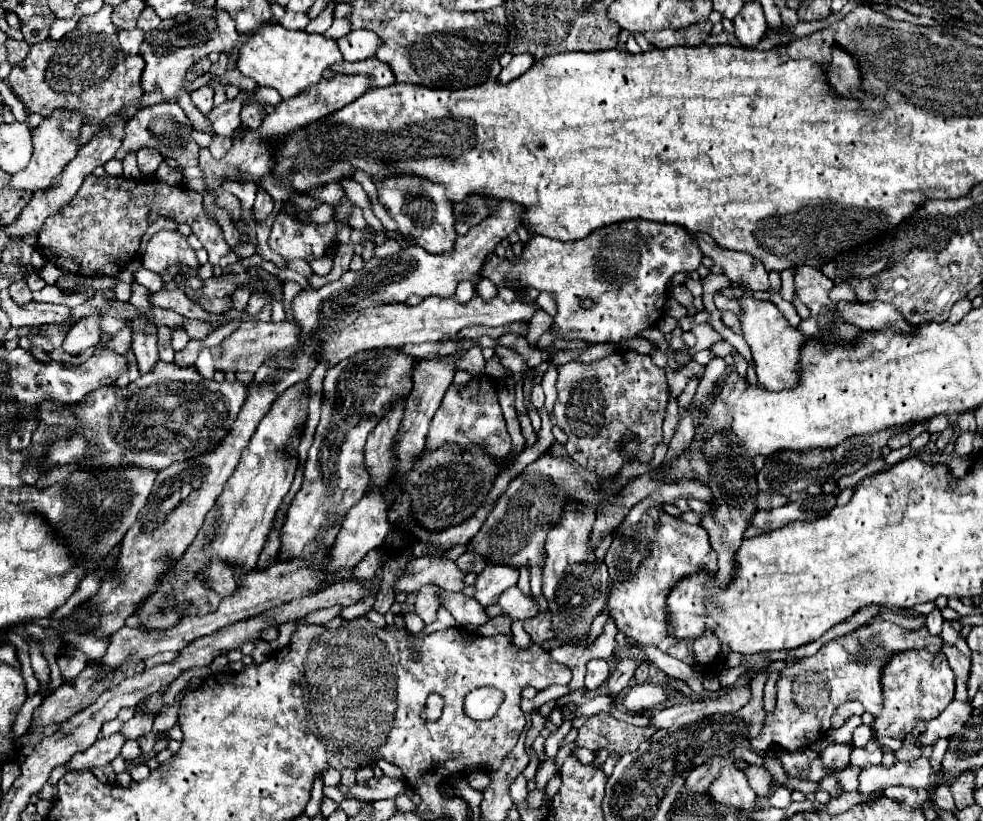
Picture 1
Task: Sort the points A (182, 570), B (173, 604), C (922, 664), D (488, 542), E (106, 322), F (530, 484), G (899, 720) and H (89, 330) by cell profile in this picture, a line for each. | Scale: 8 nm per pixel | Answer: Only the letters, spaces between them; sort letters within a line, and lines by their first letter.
A B
C G
D F
E
H

